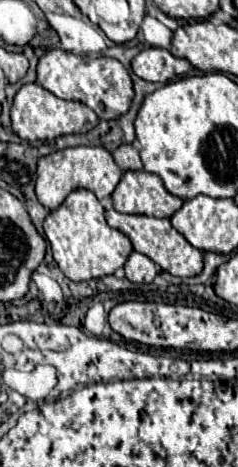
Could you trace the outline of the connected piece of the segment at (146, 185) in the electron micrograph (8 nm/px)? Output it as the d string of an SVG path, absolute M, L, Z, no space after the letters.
M125 171L111 199L113 199L113 209L119 213L137 213L137 215L151 215L151 217L171 217L183 205L179 197L171 195L163 187L163 181L157 175L145 171Z

